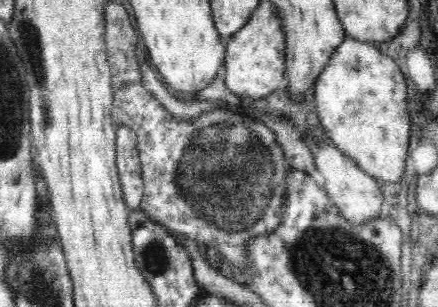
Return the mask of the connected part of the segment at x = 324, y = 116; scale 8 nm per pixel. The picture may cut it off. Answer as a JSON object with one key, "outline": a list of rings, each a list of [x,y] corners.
{"outline":[[[344,39],[318,75],[312,98],[321,128],[336,149],[378,180],[398,182],[402,178],[411,119],[406,102],[406,79],[393,58],[382,54],[372,42]]]}

